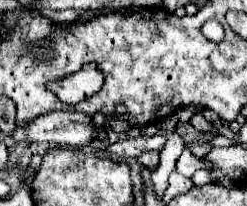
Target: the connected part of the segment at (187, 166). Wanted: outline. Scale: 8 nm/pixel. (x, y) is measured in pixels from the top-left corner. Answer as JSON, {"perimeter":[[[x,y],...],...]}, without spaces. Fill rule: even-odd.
{"perimeter":[[[184,149],[184,153],[180,155],[180,159],[178,159],[178,163],[176,163],[176,171],[182,173],[184,177],[192,177],[194,171],[198,171],[198,169],[208,169],[208,171],[210,171],[210,169],[214,169],[214,165],[212,165],[210,161],[192,157],[192,153],[190,153],[188,149]]]}

